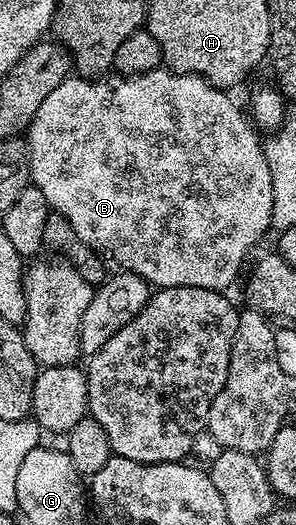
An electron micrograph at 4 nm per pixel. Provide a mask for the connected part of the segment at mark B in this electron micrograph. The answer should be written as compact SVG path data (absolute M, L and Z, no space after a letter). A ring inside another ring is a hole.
M157 69L147 71L145 75L121 75L109 73L103 77L69 77L62 80L58 89L42 101L34 121L28 126L28 160L30 161L31 186L42 189L52 211L62 213L86 241L113 268L129 271L142 277L153 288L197 287L223 292L245 270L244 262L248 254L260 243L260 238L272 227L274 209L274 185L270 165L264 156L264 144L257 128L250 122L249 116L240 112L240 107L231 99L227 90L208 83L201 75L180 75L176 71Z

